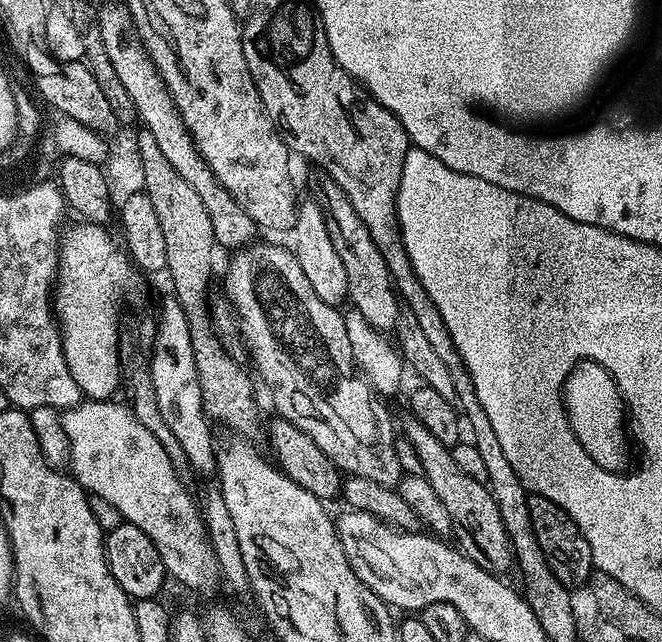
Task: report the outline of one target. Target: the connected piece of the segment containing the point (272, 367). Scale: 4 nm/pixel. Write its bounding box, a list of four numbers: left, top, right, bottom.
[224,246,402,485]

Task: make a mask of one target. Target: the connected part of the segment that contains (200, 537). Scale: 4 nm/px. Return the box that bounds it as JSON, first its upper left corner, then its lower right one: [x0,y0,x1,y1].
[60,400,221,588]

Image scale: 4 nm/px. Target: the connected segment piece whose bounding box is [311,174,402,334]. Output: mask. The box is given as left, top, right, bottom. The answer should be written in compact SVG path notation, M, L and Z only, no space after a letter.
M316 174L312 180L312 192L311 195L326 218L326 230L330 230L334 250L338 250L342 257L342 266L346 266L346 286L351 307L362 314L377 332L391 333L396 327L396 319L402 314L402 308L398 303L398 293L393 285L392 275L386 266L386 258L382 258L382 250L374 246L374 238L370 238L370 230L366 230L366 222L358 218L358 210L350 206L338 182L334 182L329 176Z

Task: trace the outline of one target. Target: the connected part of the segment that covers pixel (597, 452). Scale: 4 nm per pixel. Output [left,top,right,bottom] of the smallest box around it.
[562,358,626,465]

